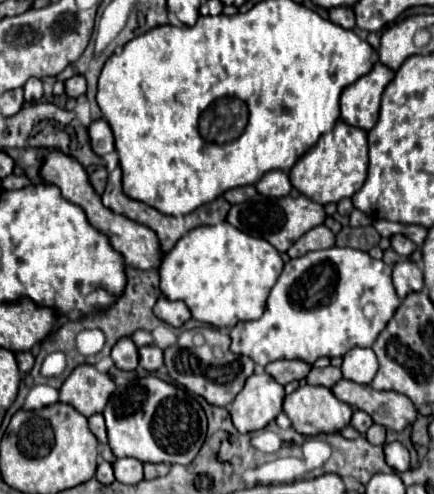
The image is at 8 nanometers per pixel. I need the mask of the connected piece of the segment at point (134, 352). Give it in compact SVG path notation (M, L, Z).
M130 338L118 340L118 344L114 344L110 356L112 356L116 368L120 368L120 370L136 370L136 366L138 366L138 348L134 346L134 342Z

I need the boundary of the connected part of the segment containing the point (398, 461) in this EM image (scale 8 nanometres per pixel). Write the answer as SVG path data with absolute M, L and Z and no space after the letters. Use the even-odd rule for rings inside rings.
M392 442L384 448L386 452L386 462L388 466L392 466L394 470L398 472L404 472L410 468L410 456L408 456L408 450L400 444L400 442Z

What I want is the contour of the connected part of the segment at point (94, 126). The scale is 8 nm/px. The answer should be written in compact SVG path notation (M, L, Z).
M96 120L88 126L88 134L92 140L92 150L98 156L106 156L110 152L114 152L114 138L112 138L112 130L104 120Z

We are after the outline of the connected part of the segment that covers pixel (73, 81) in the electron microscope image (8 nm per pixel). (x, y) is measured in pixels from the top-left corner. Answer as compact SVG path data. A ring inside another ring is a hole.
M80 74L72 76L70 80L66 80L66 94L68 94L70 98L78 98L78 96L82 96L84 92L86 92L86 80L84 80Z

